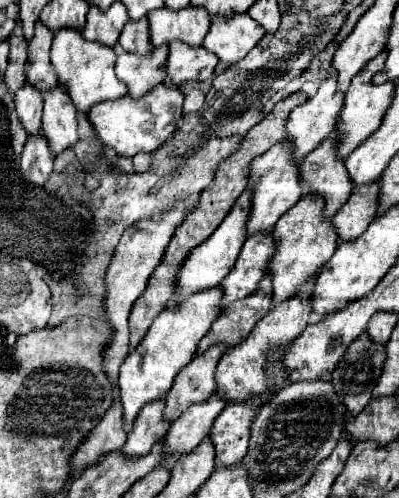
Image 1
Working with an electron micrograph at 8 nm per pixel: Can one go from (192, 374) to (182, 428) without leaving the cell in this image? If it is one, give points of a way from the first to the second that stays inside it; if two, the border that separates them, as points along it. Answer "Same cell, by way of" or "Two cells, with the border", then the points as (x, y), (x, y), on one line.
Two cells, with the border (171, 421), (178, 419), (183, 413), (186, 413), (189, 407), (193, 407), (194, 404), (205, 403), (217, 391)

